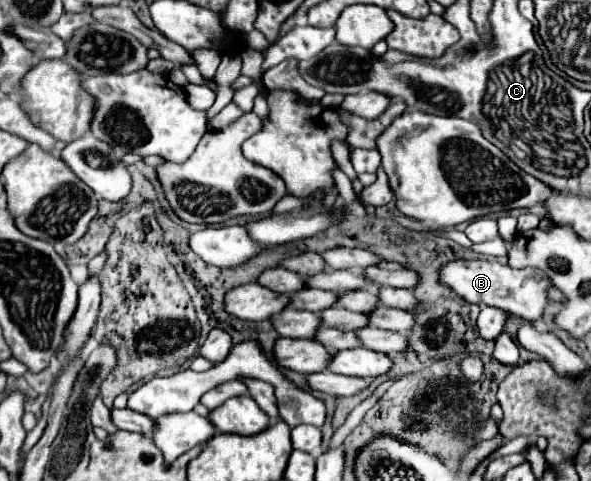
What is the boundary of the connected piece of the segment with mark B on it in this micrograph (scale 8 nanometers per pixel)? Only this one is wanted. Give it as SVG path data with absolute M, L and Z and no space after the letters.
M450 260L440 268L440 282L444 286L450 286L460 298L470 304L486 304L492 308L500 308L524 320L538 320L544 306L548 304L546 288L550 286L550 280L538 268L514 270L510 266L502 266L500 262L490 260Z

